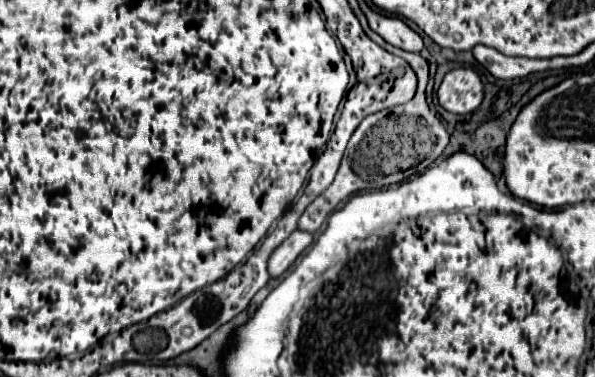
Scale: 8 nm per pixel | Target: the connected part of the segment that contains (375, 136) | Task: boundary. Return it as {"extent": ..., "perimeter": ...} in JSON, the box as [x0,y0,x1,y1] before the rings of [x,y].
{"extent":[297,48,449,232],"perimeter":[[[395,48],[393,54],[407,60],[407,64],[415,70],[419,78],[415,98],[403,106],[395,106],[395,108],[387,108],[383,112],[371,114],[357,126],[357,130],[353,132],[345,148],[345,154],[343,154],[343,160],[341,160],[341,166],[333,184],[325,192],[321,192],[301,214],[299,226],[297,226],[299,230],[317,232],[321,224],[327,220],[327,216],[337,208],[337,204],[355,192],[379,190],[379,188],[387,188],[393,184],[401,184],[409,176],[417,176],[425,172],[449,144],[449,134],[445,126],[429,110],[427,100],[425,100],[425,86],[429,80],[427,62],[421,58],[421,54],[403,52],[399,48]]]}

